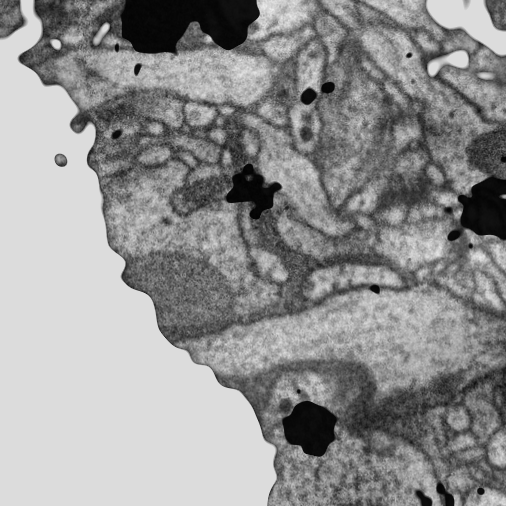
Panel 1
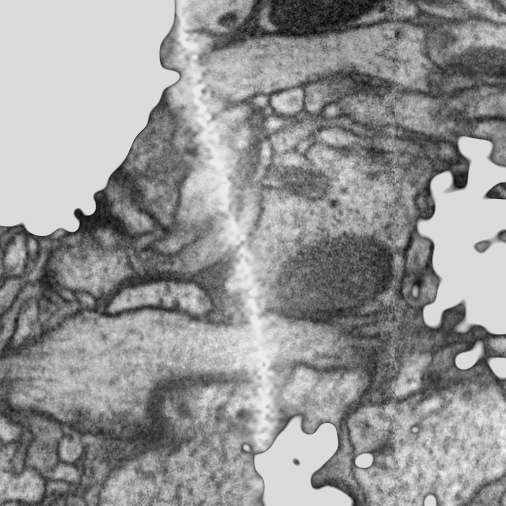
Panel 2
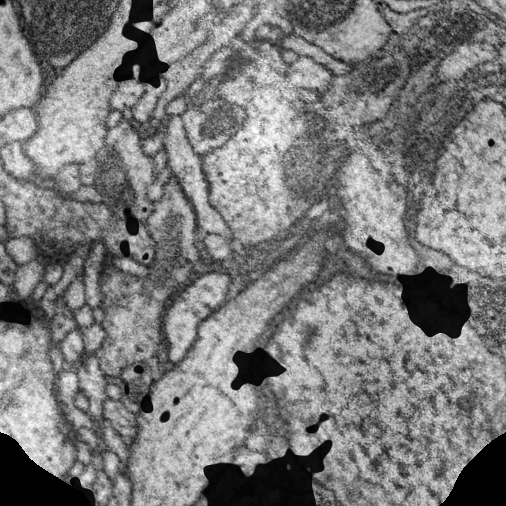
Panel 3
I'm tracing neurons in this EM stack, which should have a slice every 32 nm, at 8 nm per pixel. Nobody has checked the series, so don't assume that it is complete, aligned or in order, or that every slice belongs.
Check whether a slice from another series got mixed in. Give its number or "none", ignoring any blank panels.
none

